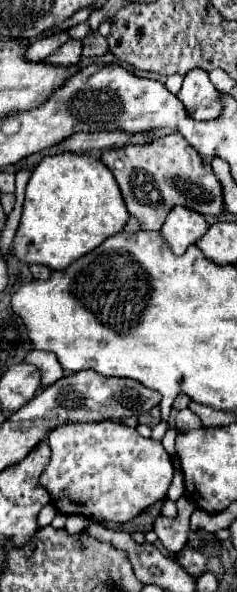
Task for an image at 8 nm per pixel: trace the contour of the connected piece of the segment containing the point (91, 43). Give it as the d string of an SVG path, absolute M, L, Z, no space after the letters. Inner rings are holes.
M96 31L96 33L90 33L82 39L84 43L84 49L82 49L82 55L84 57L94 57L94 55L104 55L108 51L108 45L106 45L106 39Z

